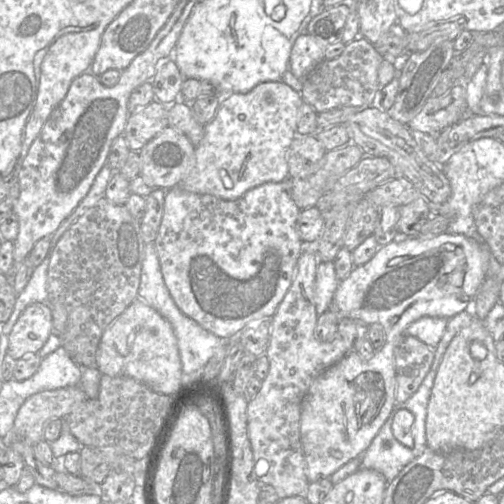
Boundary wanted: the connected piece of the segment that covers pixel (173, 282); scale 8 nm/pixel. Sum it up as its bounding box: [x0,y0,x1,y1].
[154,180,305,340]

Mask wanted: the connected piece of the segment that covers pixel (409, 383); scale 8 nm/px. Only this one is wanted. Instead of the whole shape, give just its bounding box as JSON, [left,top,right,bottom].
[394,334,435,403]

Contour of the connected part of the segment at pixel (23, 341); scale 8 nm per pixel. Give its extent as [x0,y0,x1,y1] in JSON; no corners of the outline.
[7,303,52,360]

